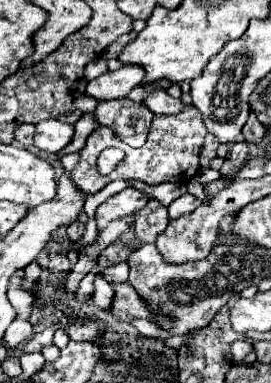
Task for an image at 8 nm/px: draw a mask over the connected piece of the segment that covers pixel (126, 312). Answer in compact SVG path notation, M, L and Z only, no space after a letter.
M111 283L115 297L111 303L111 313L125 323L131 323L135 319L147 319L157 323L159 315L151 315L151 309L147 307L147 303L143 303L143 299L139 299L139 295L135 295L135 289L131 287L131 283Z

